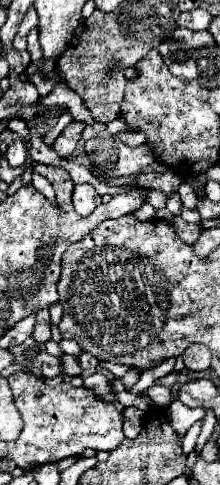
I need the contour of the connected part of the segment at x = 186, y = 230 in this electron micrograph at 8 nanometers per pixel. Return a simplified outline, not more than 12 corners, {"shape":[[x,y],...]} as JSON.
{"shape":[[175,220],[179,238],[193,244],[201,234],[199,224]]}

